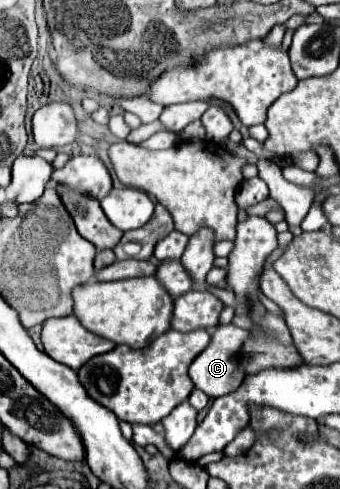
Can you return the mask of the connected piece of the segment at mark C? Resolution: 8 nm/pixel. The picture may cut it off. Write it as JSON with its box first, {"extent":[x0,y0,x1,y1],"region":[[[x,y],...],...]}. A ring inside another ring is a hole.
{"extent":[189,323,249,399],"region":[[[231,323],[217,325],[211,335],[211,343],[199,353],[199,357],[189,367],[189,377],[195,383],[195,387],[203,389],[211,399],[235,391],[243,379],[243,373],[239,371],[239,353],[241,353],[241,347],[247,337],[249,337],[249,333],[241,327],[235,327]]]}

